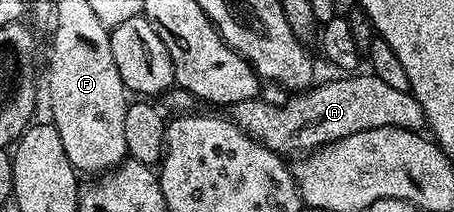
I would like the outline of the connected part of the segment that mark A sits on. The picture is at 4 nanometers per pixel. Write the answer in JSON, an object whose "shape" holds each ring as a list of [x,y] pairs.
{"shape":[[[369,71],[338,75],[335,81],[315,84],[291,97],[294,98],[283,105],[269,105],[263,99],[241,101],[229,110],[229,120],[279,155],[313,153],[328,143],[356,135],[358,131],[372,131],[376,127],[400,127],[415,131],[427,128],[426,116],[413,93],[396,91]]]}

